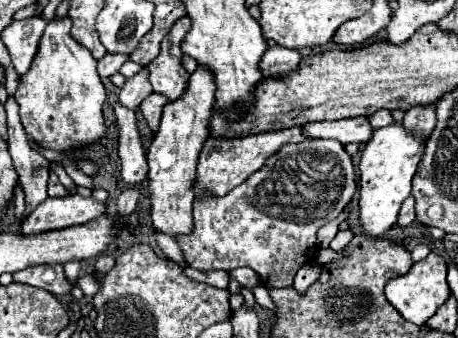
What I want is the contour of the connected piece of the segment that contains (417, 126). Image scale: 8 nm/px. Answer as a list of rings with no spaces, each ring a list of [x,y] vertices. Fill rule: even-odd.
[[[414,106],[404,114],[402,122],[408,130],[414,134],[420,134],[420,138],[428,138],[432,130],[436,128],[436,106]]]

